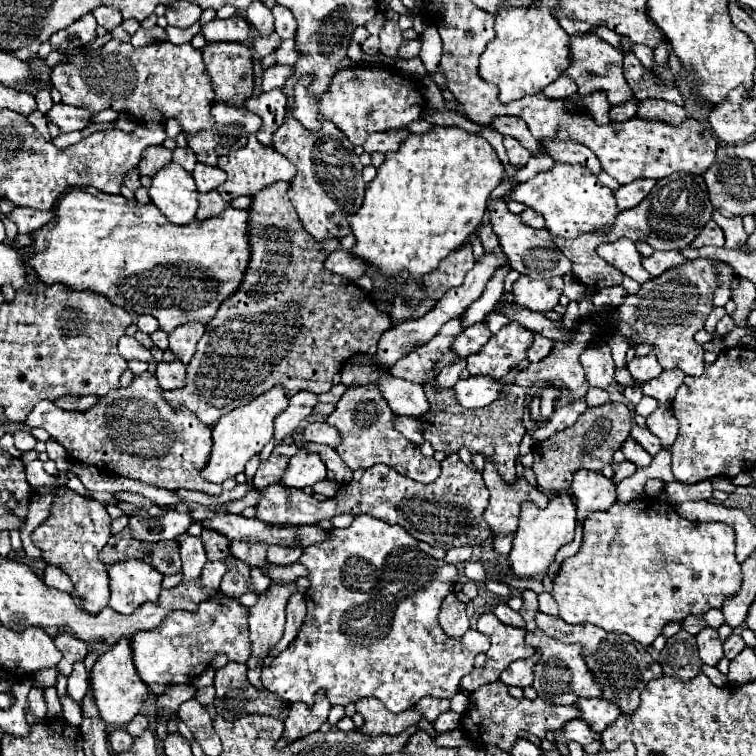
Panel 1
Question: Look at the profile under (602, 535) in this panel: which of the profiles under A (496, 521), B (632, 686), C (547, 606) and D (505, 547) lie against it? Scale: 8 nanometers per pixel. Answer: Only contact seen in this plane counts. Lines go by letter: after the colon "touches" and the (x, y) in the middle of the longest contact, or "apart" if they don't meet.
A: apart
B: touches (604, 629)
C: touches (555, 602)
D: apart

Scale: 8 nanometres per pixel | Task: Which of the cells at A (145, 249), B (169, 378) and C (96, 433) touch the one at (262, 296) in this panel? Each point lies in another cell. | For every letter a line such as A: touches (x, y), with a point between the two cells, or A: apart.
A: touches (245, 271)
B: touches (181, 387)
C: touches (184, 407)

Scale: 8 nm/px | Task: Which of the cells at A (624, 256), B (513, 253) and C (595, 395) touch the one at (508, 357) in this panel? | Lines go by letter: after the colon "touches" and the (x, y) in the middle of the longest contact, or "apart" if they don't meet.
A: apart
B: apart
C: apart

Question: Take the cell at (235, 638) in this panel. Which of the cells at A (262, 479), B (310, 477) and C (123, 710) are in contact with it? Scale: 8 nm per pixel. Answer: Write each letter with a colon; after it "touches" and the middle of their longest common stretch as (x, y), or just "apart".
A: apart
B: apart
C: touches (136, 668)

